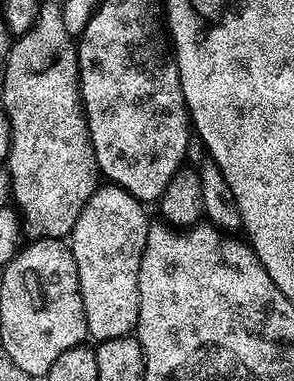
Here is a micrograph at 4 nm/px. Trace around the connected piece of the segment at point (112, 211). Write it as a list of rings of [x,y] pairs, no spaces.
[[[106,182],[88,198],[84,210],[80,210],[80,218],[76,218],[76,226],[70,231],[68,243],[78,267],[86,331],[95,336],[95,341],[128,336],[137,329],[140,262],[152,223],[142,208],[145,208],[143,201]]]

